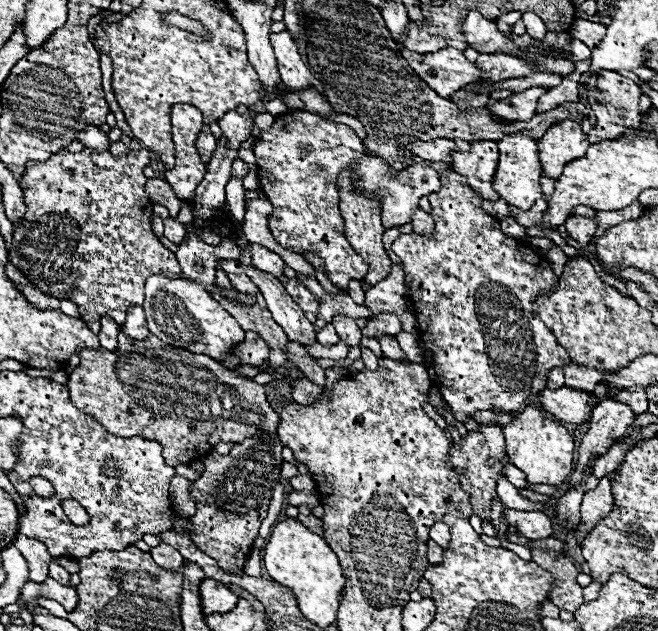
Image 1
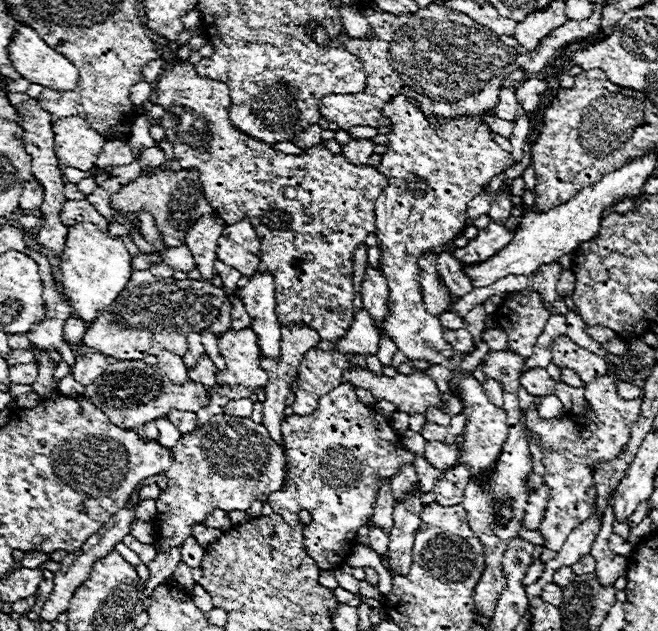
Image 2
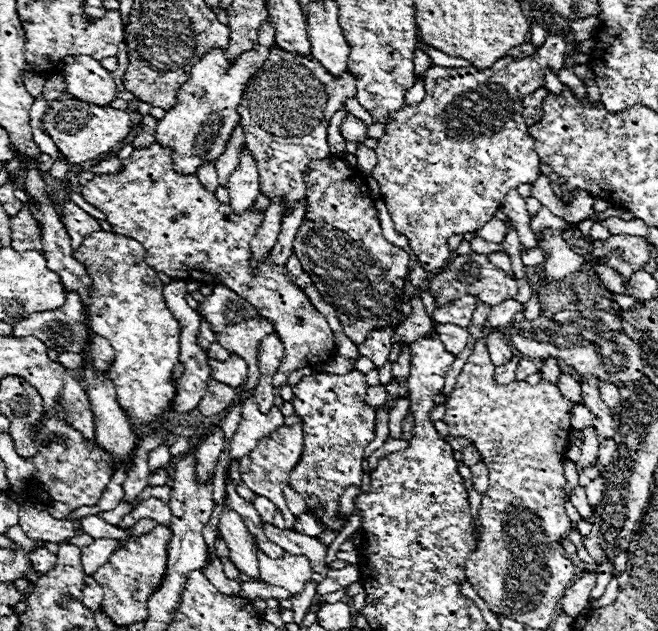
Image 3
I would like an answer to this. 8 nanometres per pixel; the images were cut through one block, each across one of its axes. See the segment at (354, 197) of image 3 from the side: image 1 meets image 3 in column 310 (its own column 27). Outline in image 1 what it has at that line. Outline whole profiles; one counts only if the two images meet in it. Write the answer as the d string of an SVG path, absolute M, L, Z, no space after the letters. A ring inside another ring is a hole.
M84 148L82 152L78 154L72 154L68 150L64 152L58 152L54 156L50 156L50 160L46 162L30 162L26 164L26 170L24 170L24 176L20 180L20 186L24 190L24 200L26 200L26 216L18 222L14 222L14 242L12 246L8 248L8 260L34 284L38 286L36 290L48 294L48 296L54 296L58 300L72 300L78 310L80 310L80 318L86 320L86 326L98 334L98 324L100 324L100 318L102 316L110 316L112 320L116 320L118 324L124 324L126 322L126 310L134 304L142 306L144 302L144 282L150 274L162 274L162 276L168 276L168 278L180 278L180 266L178 266L178 260L176 256L164 248L160 244L160 240L154 236L152 228L150 228L150 220L152 220L152 202L150 198L146 196L144 192L144 184L146 184L146 178L142 174L144 166L150 162L150 156L148 156L148 150L130 150L128 154L124 156L114 156L110 152L98 152L98 150L92 150L92 148Z

